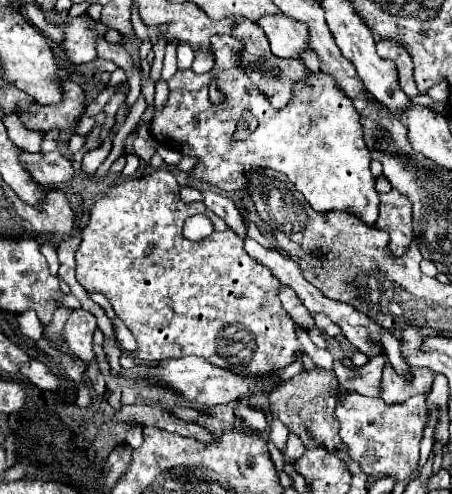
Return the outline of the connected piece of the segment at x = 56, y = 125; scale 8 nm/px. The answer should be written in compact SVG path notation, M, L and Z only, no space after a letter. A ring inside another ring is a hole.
M65 77L65 97L63 103L59 105L39 105L35 103L33 107L21 111L21 121L27 129L35 131L69 131L73 133L77 121L85 113L85 91L81 85L69 81Z

